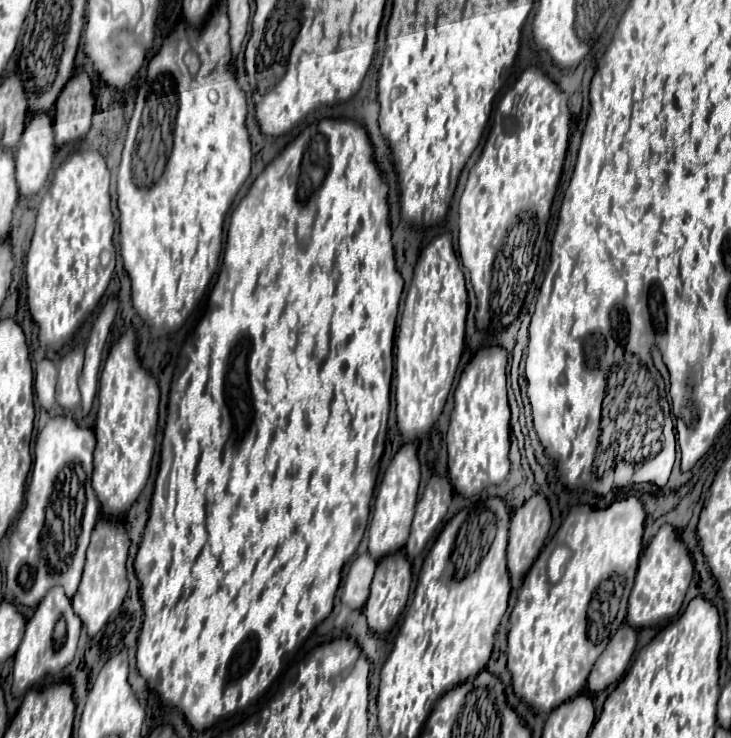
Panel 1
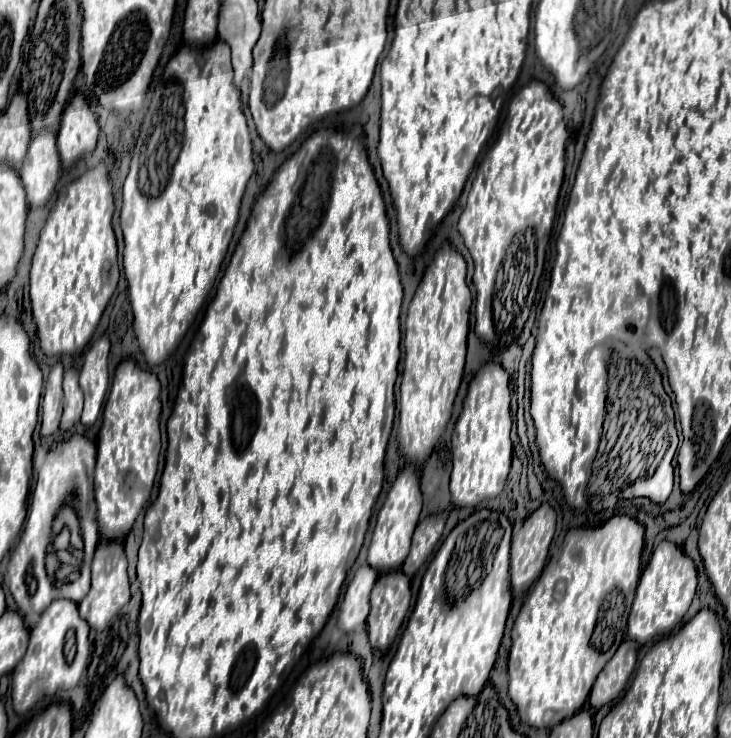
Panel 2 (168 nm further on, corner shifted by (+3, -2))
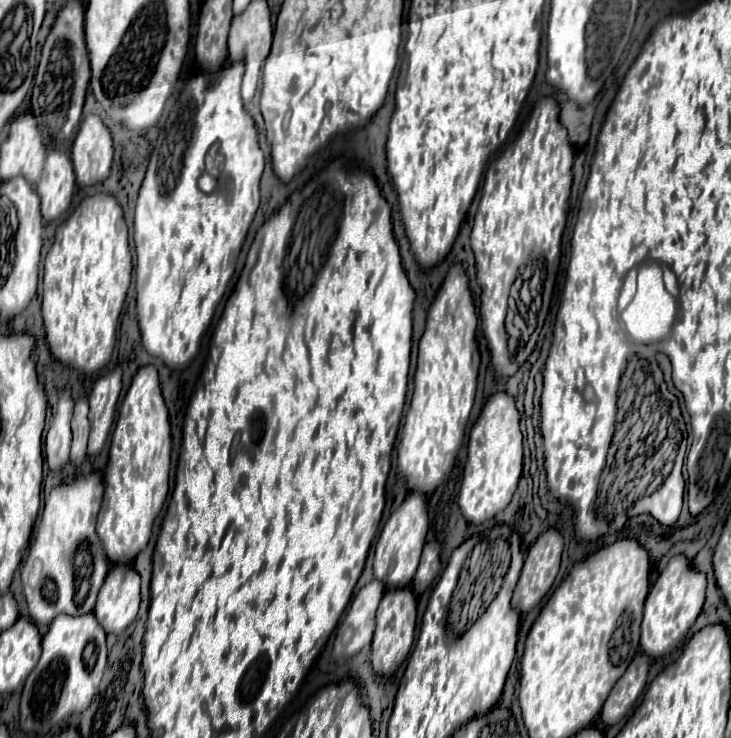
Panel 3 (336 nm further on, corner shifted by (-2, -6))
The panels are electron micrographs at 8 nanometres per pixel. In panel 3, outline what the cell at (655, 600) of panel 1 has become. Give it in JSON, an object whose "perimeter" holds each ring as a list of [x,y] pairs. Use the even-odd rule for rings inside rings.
{"perimeter":[[[676,554],[670,558],[666,568],[660,572],[658,580],[648,592],[646,604],[644,604],[644,618],[642,618],[642,634],[640,634],[640,648],[650,658],[660,658],[668,652],[672,652],[694,620],[698,618],[702,604],[704,604],[704,592],[706,592],[706,576],[696,572],[692,564],[682,556]]]}

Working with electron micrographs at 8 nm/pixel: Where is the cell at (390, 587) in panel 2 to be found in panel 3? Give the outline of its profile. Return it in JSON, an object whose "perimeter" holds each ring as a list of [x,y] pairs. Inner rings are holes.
{"perimeter":[[[410,588],[388,590],[376,612],[376,632],[372,640],[372,668],[378,676],[388,676],[396,672],[396,668],[408,656],[414,642],[414,626],[416,626],[416,598]]]}

